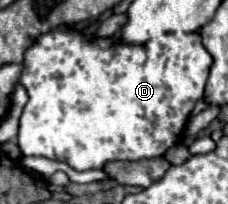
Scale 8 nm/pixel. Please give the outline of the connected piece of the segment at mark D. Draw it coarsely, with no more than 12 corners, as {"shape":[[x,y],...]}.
{"shape":[[200,33],[24,51],[18,147],[78,171],[162,157],[204,97]]}

